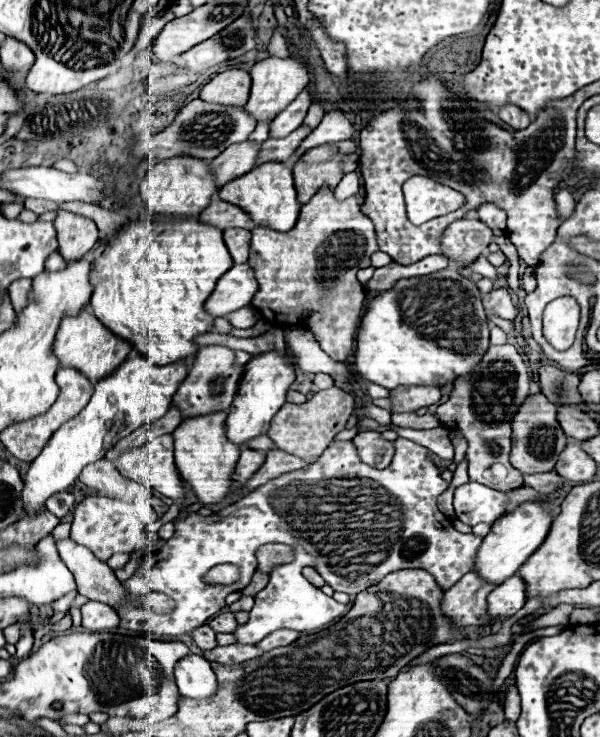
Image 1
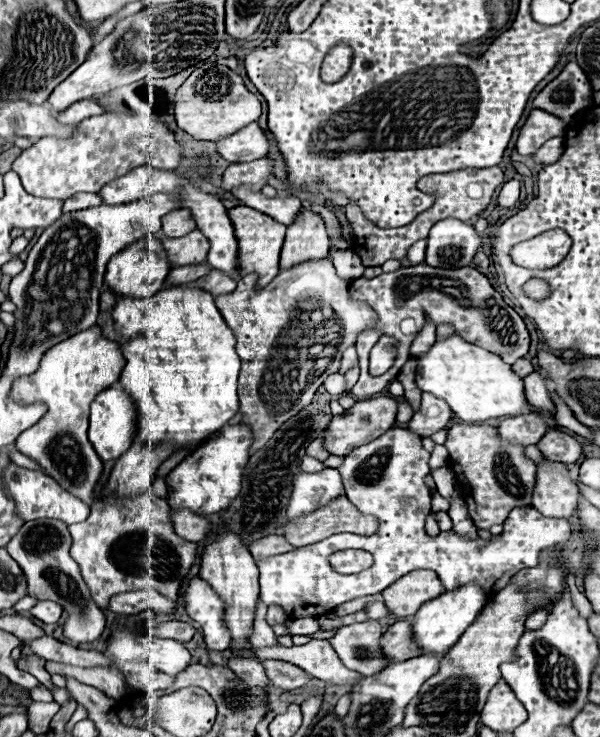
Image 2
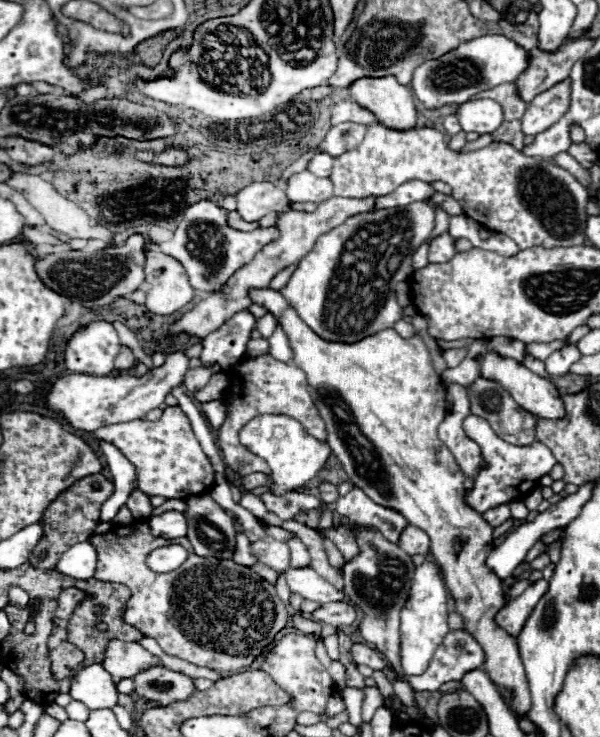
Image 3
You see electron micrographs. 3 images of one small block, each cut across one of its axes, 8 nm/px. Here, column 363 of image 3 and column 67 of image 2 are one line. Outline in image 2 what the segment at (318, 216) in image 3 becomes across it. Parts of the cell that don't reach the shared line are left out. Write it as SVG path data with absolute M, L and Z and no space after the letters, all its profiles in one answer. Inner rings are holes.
M80 192L68 200L64 200L64 212L76 212L76 210L84 210L84 208L92 208L92 206L100 206L102 200L98 194L86 194Z

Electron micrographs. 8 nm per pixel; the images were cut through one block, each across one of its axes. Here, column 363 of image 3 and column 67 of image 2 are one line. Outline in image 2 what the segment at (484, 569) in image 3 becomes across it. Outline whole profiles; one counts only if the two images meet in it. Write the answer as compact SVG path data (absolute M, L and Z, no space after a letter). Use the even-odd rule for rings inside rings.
M94 326L64 340L64 344L50 348L50 352L44 354L36 374L16 380L12 388L12 394L20 402L28 404L32 400L44 400L48 404L48 412L42 420L18 436L16 448L24 456L36 460L48 476L64 486L64 490L80 496L86 504L94 500L92 490L102 472L102 460L86 436L90 404L96 394L118 382L124 366L126 358L120 346L102 338L100 326Z

